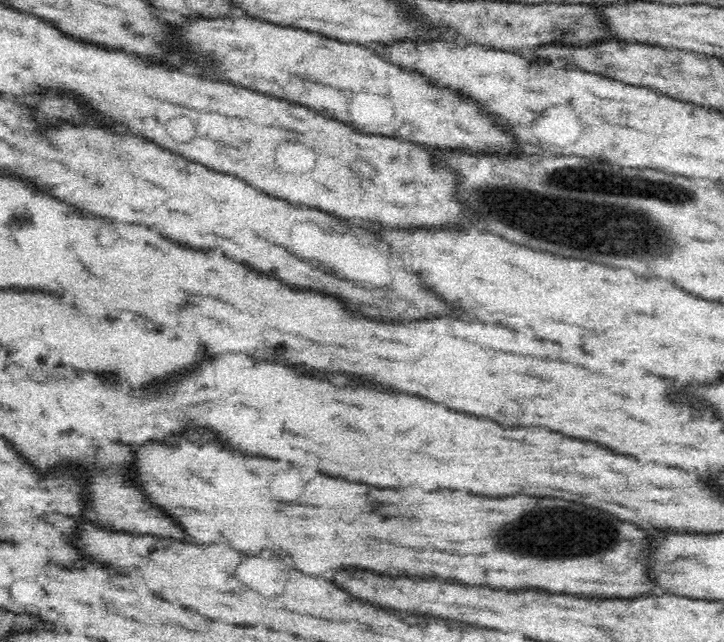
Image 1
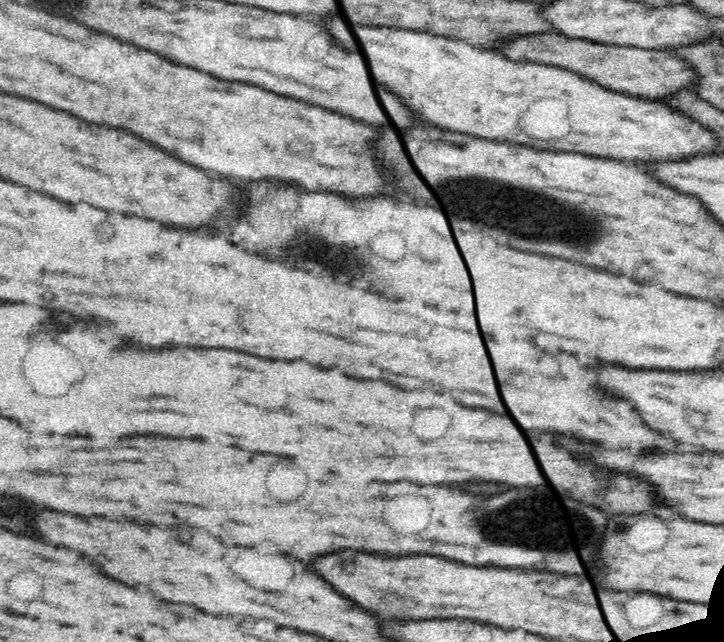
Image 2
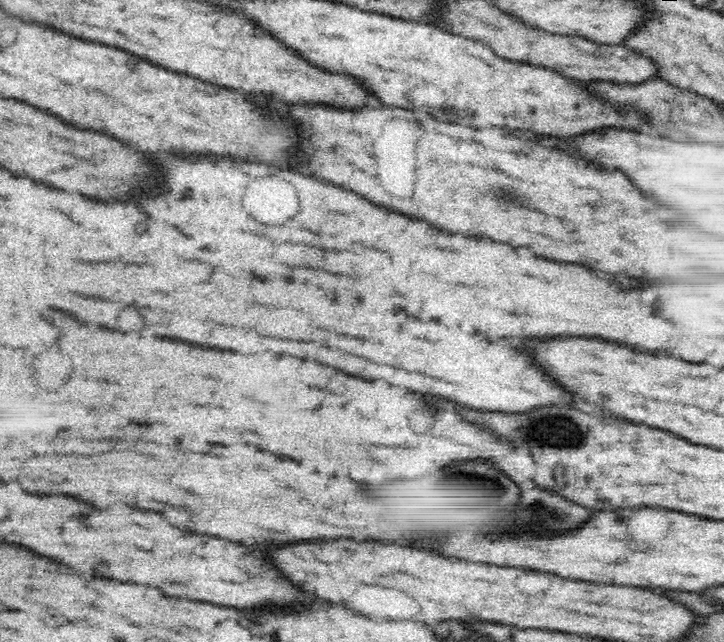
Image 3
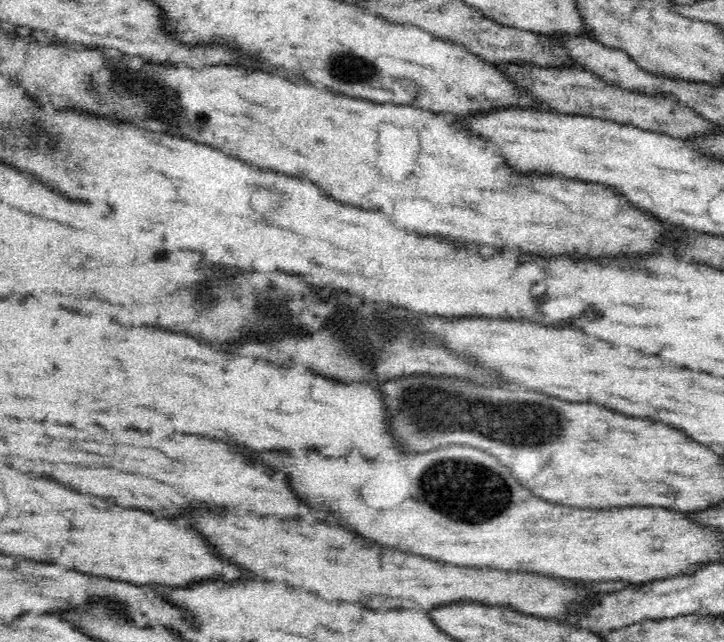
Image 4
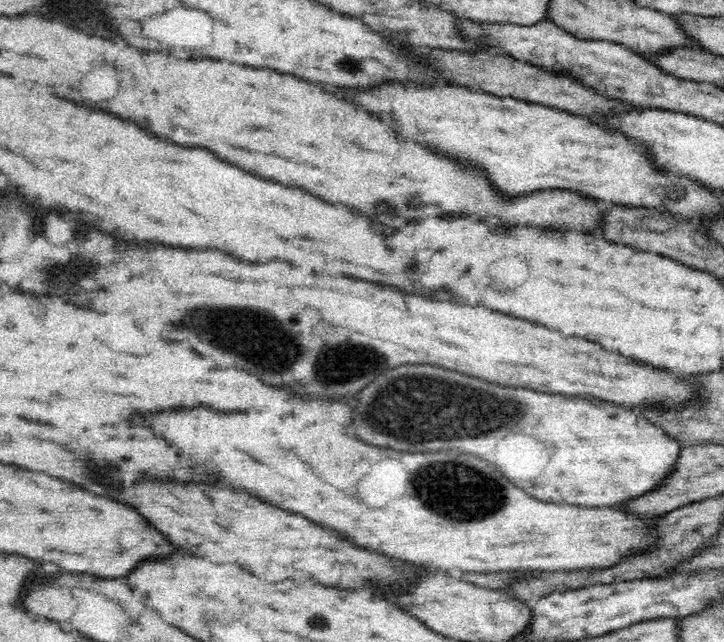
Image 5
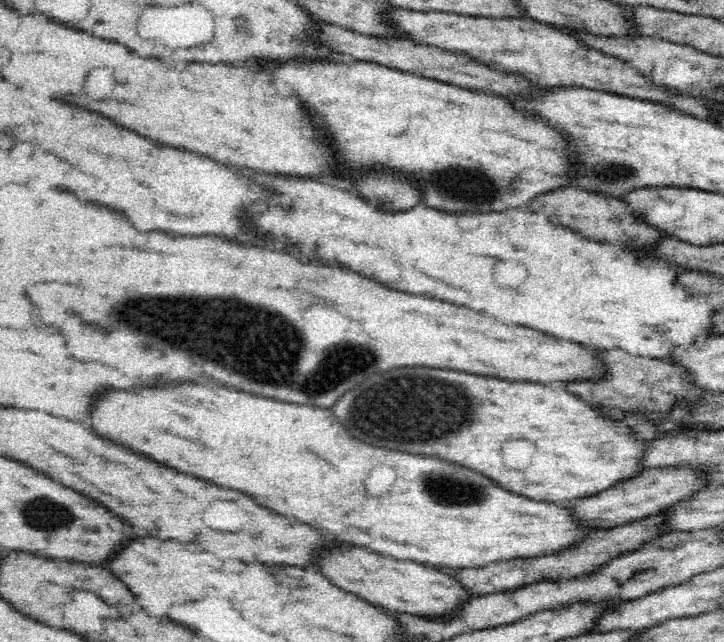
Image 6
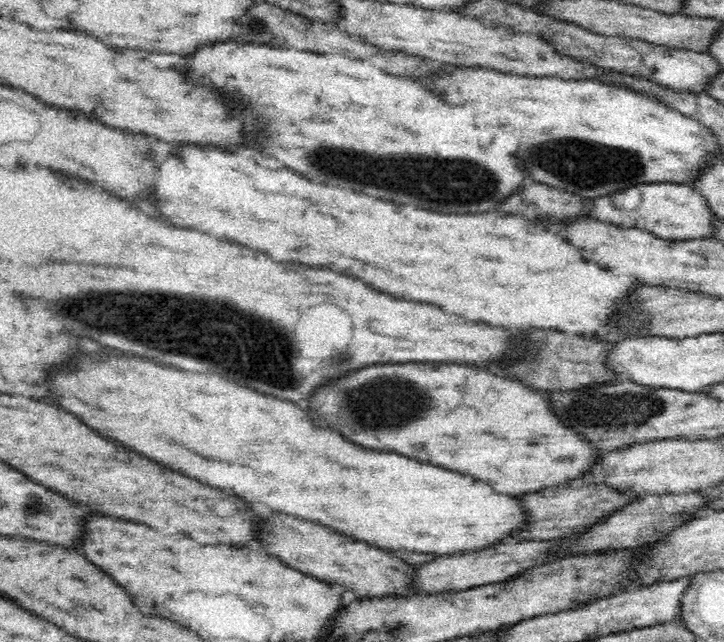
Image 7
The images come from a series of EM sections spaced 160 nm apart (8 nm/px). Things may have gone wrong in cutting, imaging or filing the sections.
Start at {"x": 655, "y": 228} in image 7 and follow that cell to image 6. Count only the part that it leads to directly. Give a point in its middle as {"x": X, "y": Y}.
{"x": 703, "y": 219}

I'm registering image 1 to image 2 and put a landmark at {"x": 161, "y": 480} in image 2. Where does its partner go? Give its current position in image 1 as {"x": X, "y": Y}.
{"x": 158, "y": 481}

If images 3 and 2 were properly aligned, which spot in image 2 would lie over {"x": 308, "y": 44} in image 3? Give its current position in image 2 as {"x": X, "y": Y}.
{"x": 319, "y": 39}

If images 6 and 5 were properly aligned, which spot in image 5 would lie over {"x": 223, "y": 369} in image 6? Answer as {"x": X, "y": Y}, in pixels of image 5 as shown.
{"x": 223, "y": 369}

